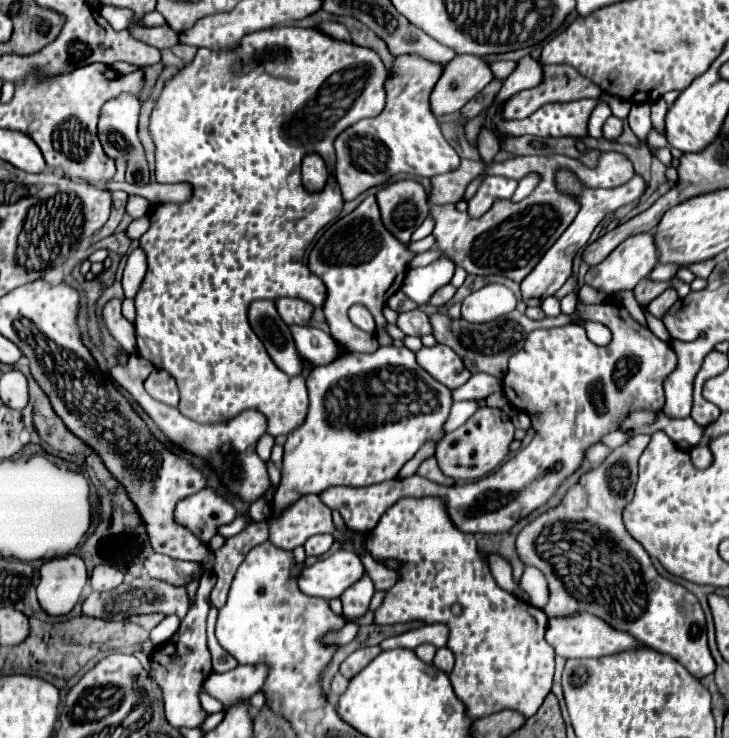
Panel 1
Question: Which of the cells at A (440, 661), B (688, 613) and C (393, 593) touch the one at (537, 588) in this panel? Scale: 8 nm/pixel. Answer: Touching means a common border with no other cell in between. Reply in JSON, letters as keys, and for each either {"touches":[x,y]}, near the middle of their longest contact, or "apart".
{"A":"apart","B":{"touches":[546,581]},"C":{"touches":[534,605]}}

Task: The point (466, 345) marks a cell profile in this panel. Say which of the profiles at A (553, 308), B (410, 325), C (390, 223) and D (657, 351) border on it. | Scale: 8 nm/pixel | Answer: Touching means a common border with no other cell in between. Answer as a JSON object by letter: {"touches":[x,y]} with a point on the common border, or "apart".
{"A":{"touches":[553,316]},"B":{"touches":[430,323]},"C":"apart","D":{"touches":[541,328]}}

